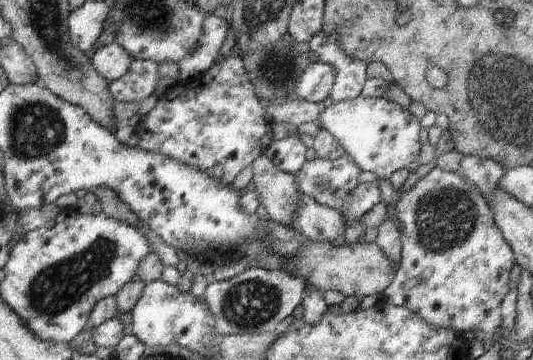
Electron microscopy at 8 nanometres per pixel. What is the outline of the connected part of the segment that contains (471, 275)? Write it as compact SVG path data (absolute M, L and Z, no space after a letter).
M432 168L408 190L399 195L389 212L400 224L399 266L382 295L393 305L406 306L436 326L470 335L475 330L498 334L500 301L508 292L508 273L514 266L512 251L495 225L490 207L476 188L466 182L460 172Z

